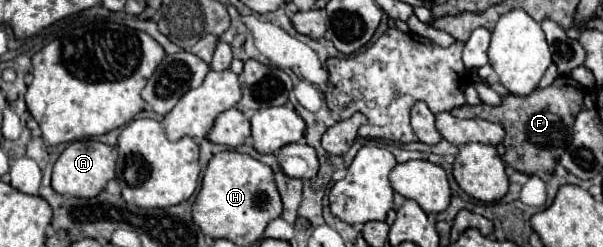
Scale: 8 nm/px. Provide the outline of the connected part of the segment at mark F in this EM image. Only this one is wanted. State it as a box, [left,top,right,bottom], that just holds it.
[450,76,584,182]

